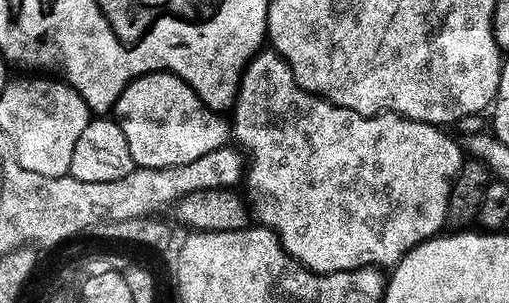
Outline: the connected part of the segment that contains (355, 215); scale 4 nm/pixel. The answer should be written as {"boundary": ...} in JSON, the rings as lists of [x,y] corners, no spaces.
{"boundary":[[[259,51],[250,58],[246,65],[246,70],[242,73],[242,78],[238,81],[238,94],[234,100],[234,108],[232,110],[232,137],[235,142],[244,150],[245,156],[248,158],[248,164],[244,169],[244,188],[245,196],[248,198],[248,208],[255,222],[259,221],[259,226],[265,227],[271,234],[276,235],[276,241],[283,245],[288,255],[292,255],[306,269],[311,269],[317,273],[335,273],[336,271],[348,271],[349,269],[365,269],[367,267],[393,267],[401,261],[404,254],[409,249],[414,249],[422,241],[426,241],[429,237],[437,237],[443,232],[442,225],[447,224],[446,212],[448,211],[448,195],[450,194],[450,184],[454,181],[454,176],[458,174],[458,169],[461,167],[464,160],[463,150],[460,148],[459,142],[454,142],[449,137],[449,132],[443,131],[439,126],[429,125],[423,121],[413,121],[407,117],[401,117],[398,113],[376,113],[373,117],[361,117],[356,111],[348,111],[339,105],[333,105],[330,101],[325,101],[322,97],[317,97],[314,93],[309,93],[307,89],[302,89],[296,83],[296,79],[292,75],[292,71],[288,67],[288,63],[282,56],[273,51]]]}

